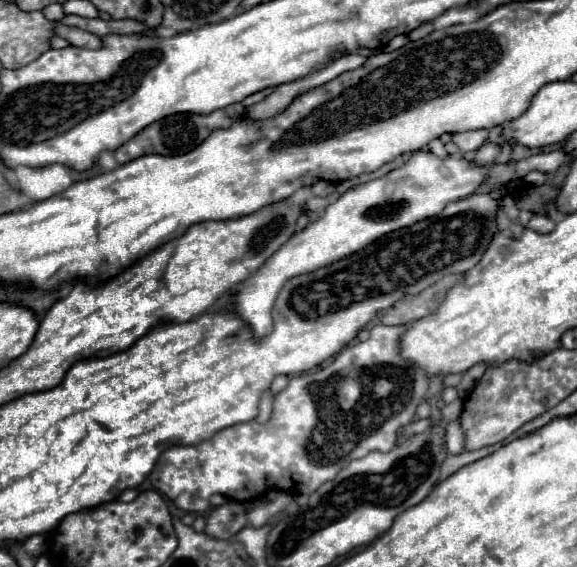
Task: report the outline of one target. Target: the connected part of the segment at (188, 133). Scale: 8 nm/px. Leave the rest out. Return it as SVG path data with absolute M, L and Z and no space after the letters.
M215 110L211 114L183 112L183 114L179 114L179 120L175 116L163 118L163 120L157 120L153 124L149 124L135 138L131 138L123 146L119 146L115 150L115 158L117 158L119 164L125 164L125 162L135 160L137 156L143 156L143 154L165 154L165 156L183 154L183 152L189 152L195 146L199 146L211 134L211 130L215 130L215 128L227 128L227 126L231 126L231 122L233 120L225 114L225 110Z

